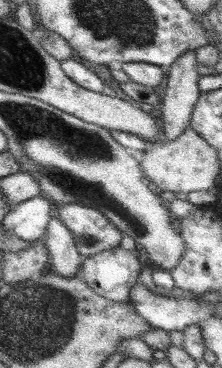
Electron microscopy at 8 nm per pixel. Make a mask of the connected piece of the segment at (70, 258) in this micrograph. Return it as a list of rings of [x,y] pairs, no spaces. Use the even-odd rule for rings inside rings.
[[[52,218],[44,232],[44,245],[50,257],[50,272],[62,277],[77,277],[85,256],[78,253],[72,232],[60,218]]]

